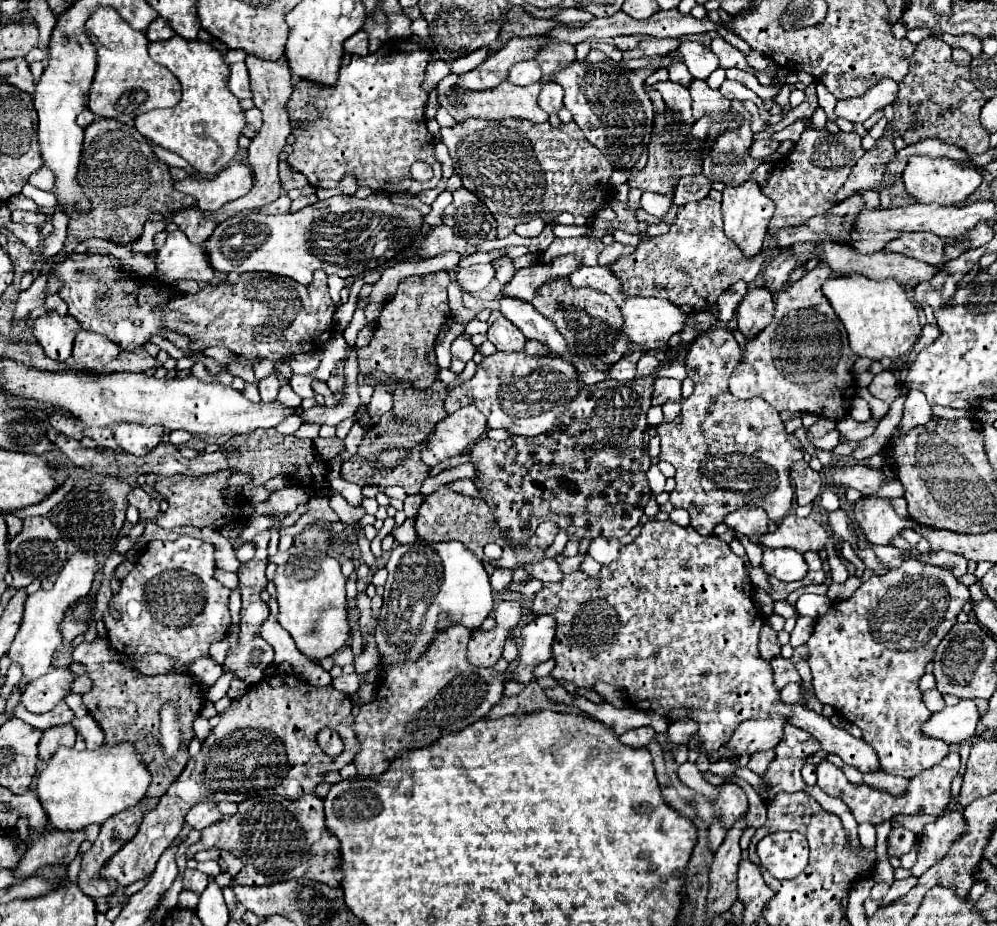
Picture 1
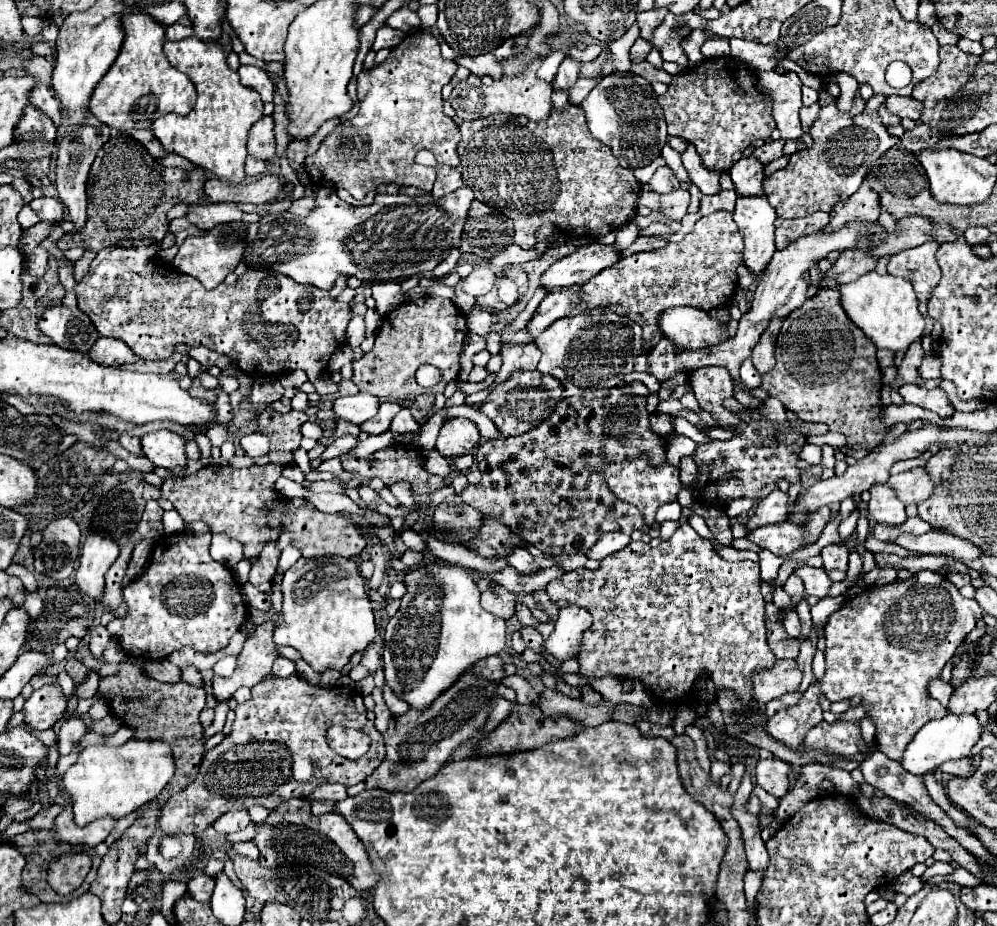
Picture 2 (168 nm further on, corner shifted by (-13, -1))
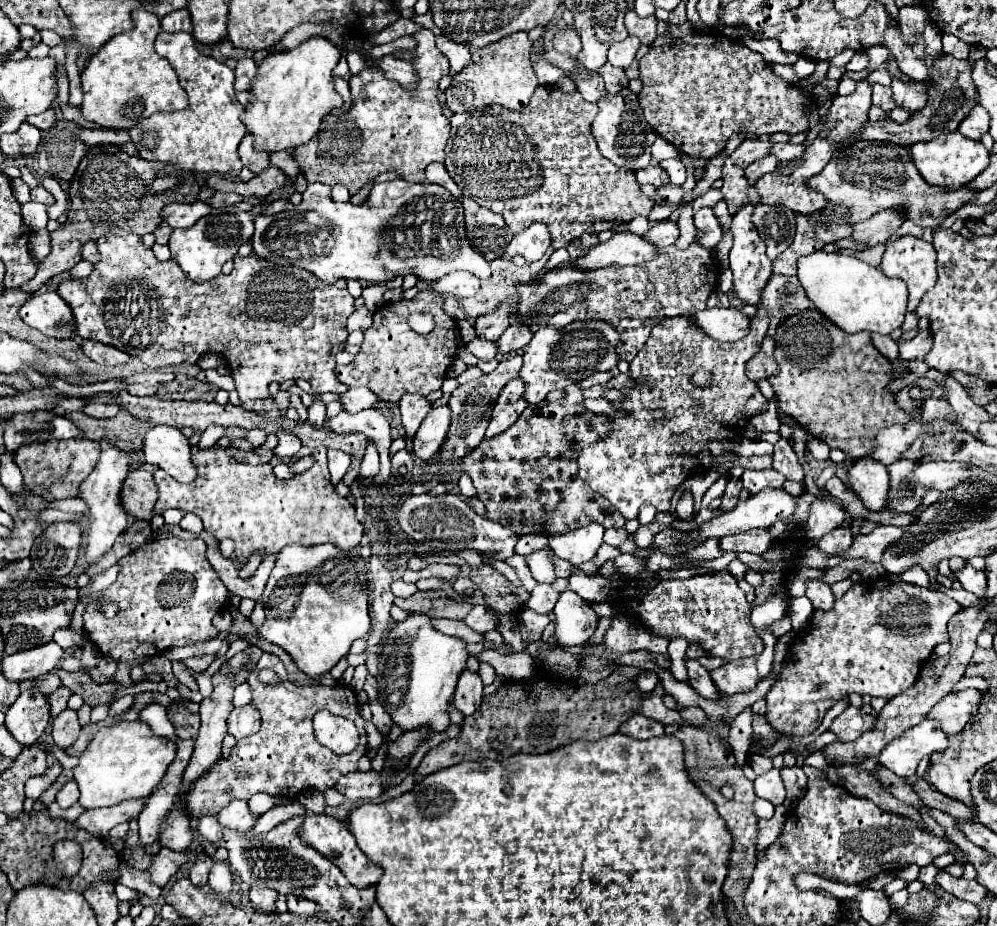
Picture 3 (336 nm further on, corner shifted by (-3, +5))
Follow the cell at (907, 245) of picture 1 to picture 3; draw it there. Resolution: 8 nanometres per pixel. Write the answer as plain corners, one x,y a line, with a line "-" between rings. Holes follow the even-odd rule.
902,236
886,248
880,270
908,284
908,310
914,312
922,296
936,284
936,250
922,238

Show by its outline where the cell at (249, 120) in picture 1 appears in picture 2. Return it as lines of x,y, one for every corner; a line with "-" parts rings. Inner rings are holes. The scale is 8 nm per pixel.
270,116
260,118
248,134
248,154
256,160
274,158
274,122

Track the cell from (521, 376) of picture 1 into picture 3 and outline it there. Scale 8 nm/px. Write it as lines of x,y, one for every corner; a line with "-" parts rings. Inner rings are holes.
514,378
502,388
502,392
494,404
490,424
486,428
486,438
492,438
492,436
504,432
508,426
512,426
520,418
520,414
528,406
528,402
522,396
524,390
526,390
526,384
522,378

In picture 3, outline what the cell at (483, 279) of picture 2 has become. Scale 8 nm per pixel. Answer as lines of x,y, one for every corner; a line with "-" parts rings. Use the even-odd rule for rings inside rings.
452,272
452,274
432,282
432,288
436,292
440,292
442,296
468,298
480,290
480,280
476,276
472,276
470,272

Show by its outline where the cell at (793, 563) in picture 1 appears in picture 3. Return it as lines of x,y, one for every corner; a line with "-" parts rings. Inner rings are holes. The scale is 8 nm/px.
816,578
806,582
806,596
814,608
822,610
814,610
804,636
794,640
790,666
782,670
780,680
766,694
768,724
794,738
812,734
822,724
830,704
850,692
870,694
886,702
906,692
934,646
948,642
946,624
962,610
962,604
936,588
892,580
872,580
870,586
854,584
834,602
830,586

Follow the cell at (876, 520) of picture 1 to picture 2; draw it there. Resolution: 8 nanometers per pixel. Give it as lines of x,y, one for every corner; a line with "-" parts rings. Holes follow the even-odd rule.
878,484
870,488
870,502
868,502
868,512
870,518
876,522
886,522
890,526
900,526
906,522
906,506
898,500
894,490
886,484

